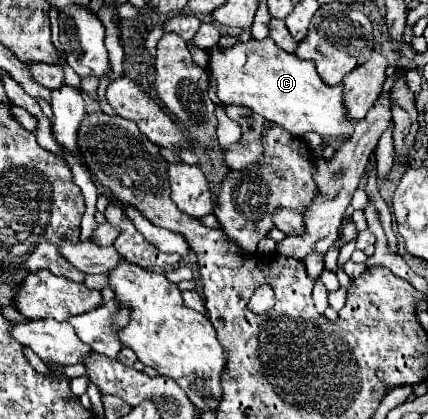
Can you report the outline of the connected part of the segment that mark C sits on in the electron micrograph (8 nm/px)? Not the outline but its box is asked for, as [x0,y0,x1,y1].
[205,38,355,138]

